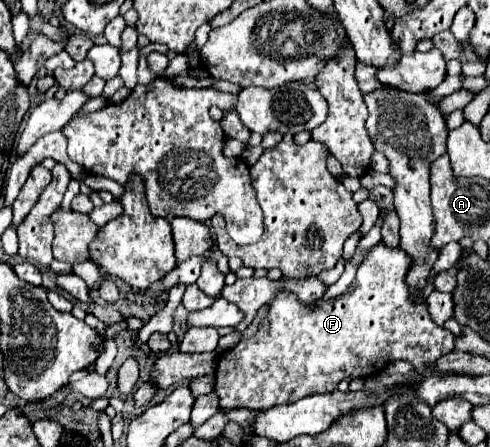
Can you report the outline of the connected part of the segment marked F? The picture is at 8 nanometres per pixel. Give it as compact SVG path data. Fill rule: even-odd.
M384 241L376 243L362 259L362 263L358 265L358 273L356 273L356 281L348 287L348 291L328 303L320 303L320 307L316 309L308 309L304 307L302 303L298 303L298 299L294 299L294 295L278 295L278 299L274 299L274 303L270 305L270 313L266 315L266 319L260 323L258 327L258 333L252 337L252 339L246 339L246 341L240 341L236 347L232 347L230 351L222 353L220 359L218 359L218 367L216 367L216 395L220 397L220 407L222 409L234 409L234 407L248 407L248 409L270 409L270 407L276 407L276 405L284 405L284 403L296 403L298 399L302 397L308 397L308 395L316 395L316 393L330 393L336 389L336 385L350 377L370 377L374 373L380 373L390 361L396 361L396 359L404 359L404 361L410 361L414 365L416 371L422 371L422 375L432 375L432 373L424 373L426 371L426 365L428 363L434 363L434 359L450 353L454 349L454 335L436 325L432 319L430 319L430 313L428 313L428 305L422 297L418 299L412 299L412 293L410 293L410 287L406 283L406 275L408 271L412 269L412 263L414 259L402 251L400 247L388 247Z

